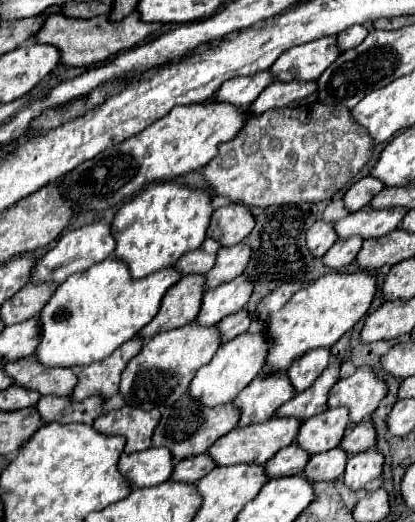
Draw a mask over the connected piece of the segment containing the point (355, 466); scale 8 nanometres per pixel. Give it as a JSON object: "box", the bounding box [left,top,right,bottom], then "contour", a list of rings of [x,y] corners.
{"box":[343,450,383,492],"contour":[[[365,450],[361,454],[347,458],[343,482],[347,488],[355,492],[365,490],[365,486],[381,474],[381,468],[383,468],[383,456],[375,450]]]}

